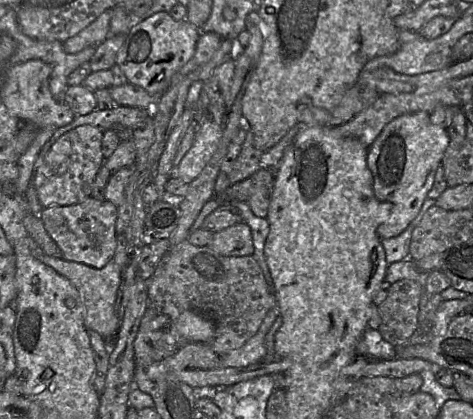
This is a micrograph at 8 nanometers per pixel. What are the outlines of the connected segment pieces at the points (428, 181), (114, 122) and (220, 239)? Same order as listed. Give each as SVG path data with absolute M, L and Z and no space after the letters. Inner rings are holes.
M422 111L390 121L368 148L367 164L373 174L374 194L379 201L392 204L389 218L377 229L381 239L399 236L417 217L450 141L448 129L433 124L430 113Z
M114 102L114 106L110 109L99 110L96 108L95 110L92 110L91 112L89 112L88 114L78 115L69 124L64 125L64 126L60 126L59 128L57 128L54 131L53 135L50 137L50 139L43 145L43 147L41 148L41 150L36 158L36 161L34 162L33 173L34 173L35 169L38 168L38 166L41 164L43 157L49 151L51 145L63 133L71 130L77 126L89 124L89 125L93 125L93 126L96 126L98 128L101 128L102 130L120 128L124 132L126 132L126 133L124 133L125 138L131 138L131 132L134 129L136 129L137 127L144 124L147 121L147 119L149 118L149 116L150 116L150 110L148 110L148 109L118 105L118 104L115 104L115 102Z
M243 221L214 232L208 246L216 253L228 257L249 256L254 252L251 229Z

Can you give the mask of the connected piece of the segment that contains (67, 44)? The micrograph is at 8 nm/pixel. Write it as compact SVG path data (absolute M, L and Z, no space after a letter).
M112 9L104 11L87 27L62 43L64 52L75 54L87 47L102 43L110 35L111 18Z

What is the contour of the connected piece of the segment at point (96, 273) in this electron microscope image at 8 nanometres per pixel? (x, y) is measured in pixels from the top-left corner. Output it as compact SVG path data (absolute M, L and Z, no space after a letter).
M37 247L33 249L33 255L67 278L78 289L84 306L86 329L98 332L107 342L114 340L120 326L120 320L115 311L115 301L121 283L122 268L112 259L104 267L97 269L62 257L48 256Z

